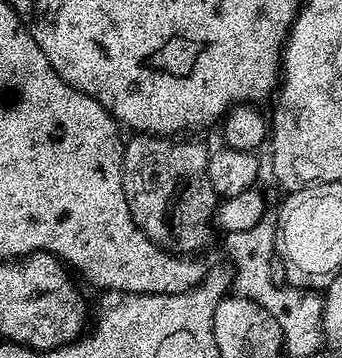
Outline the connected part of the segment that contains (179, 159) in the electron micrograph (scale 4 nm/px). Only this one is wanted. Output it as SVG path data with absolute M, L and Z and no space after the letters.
M136 132L131 137L124 143L124 191L134 224L138 224L140 231L161 250L179 252L184 256L200 252L196 250L202 249L212 238L214 215L218 210L218 196L208 175L209 155L176 154L173 139L168 136Z

